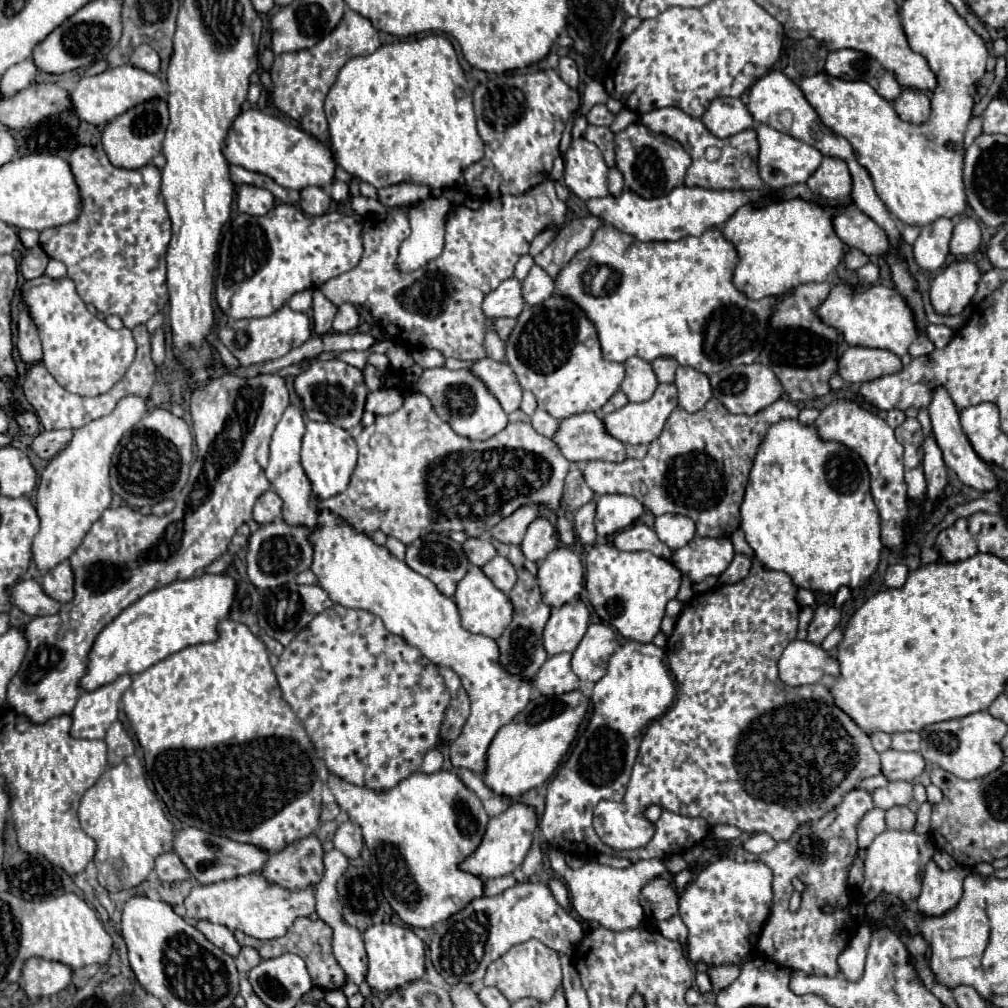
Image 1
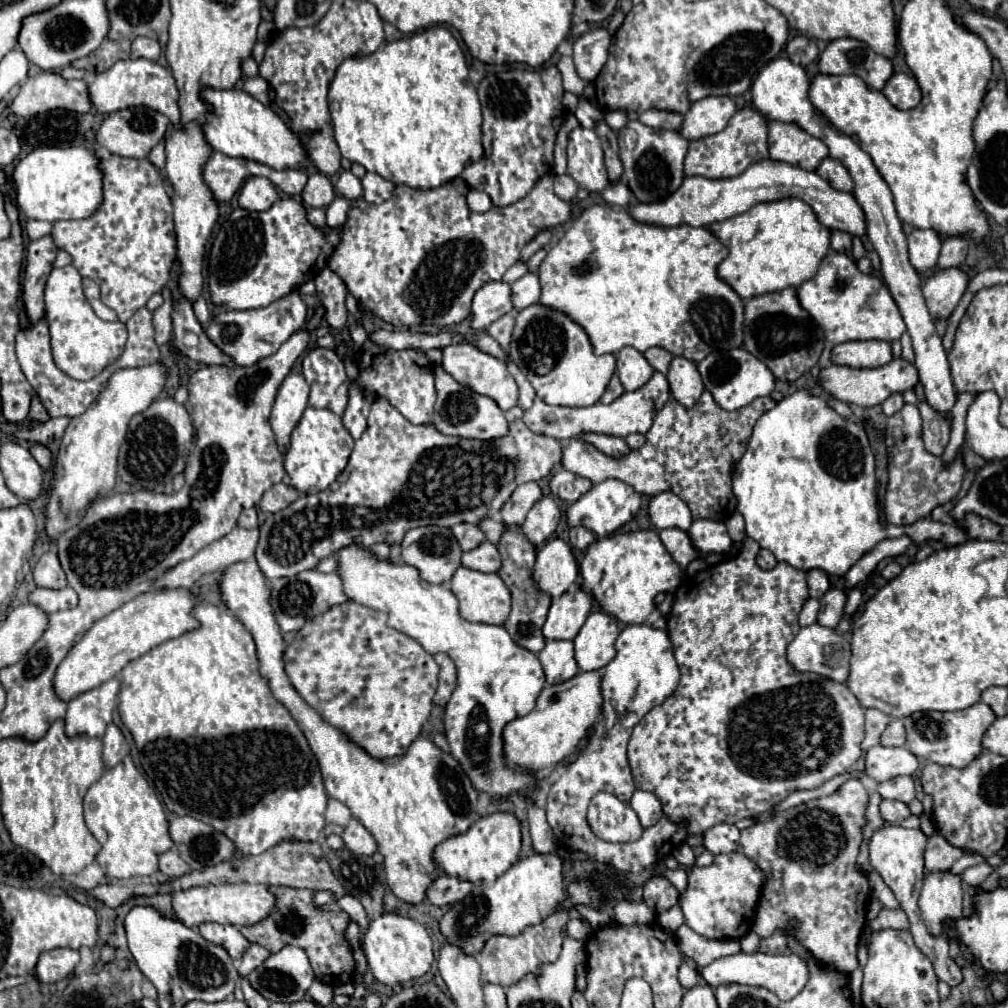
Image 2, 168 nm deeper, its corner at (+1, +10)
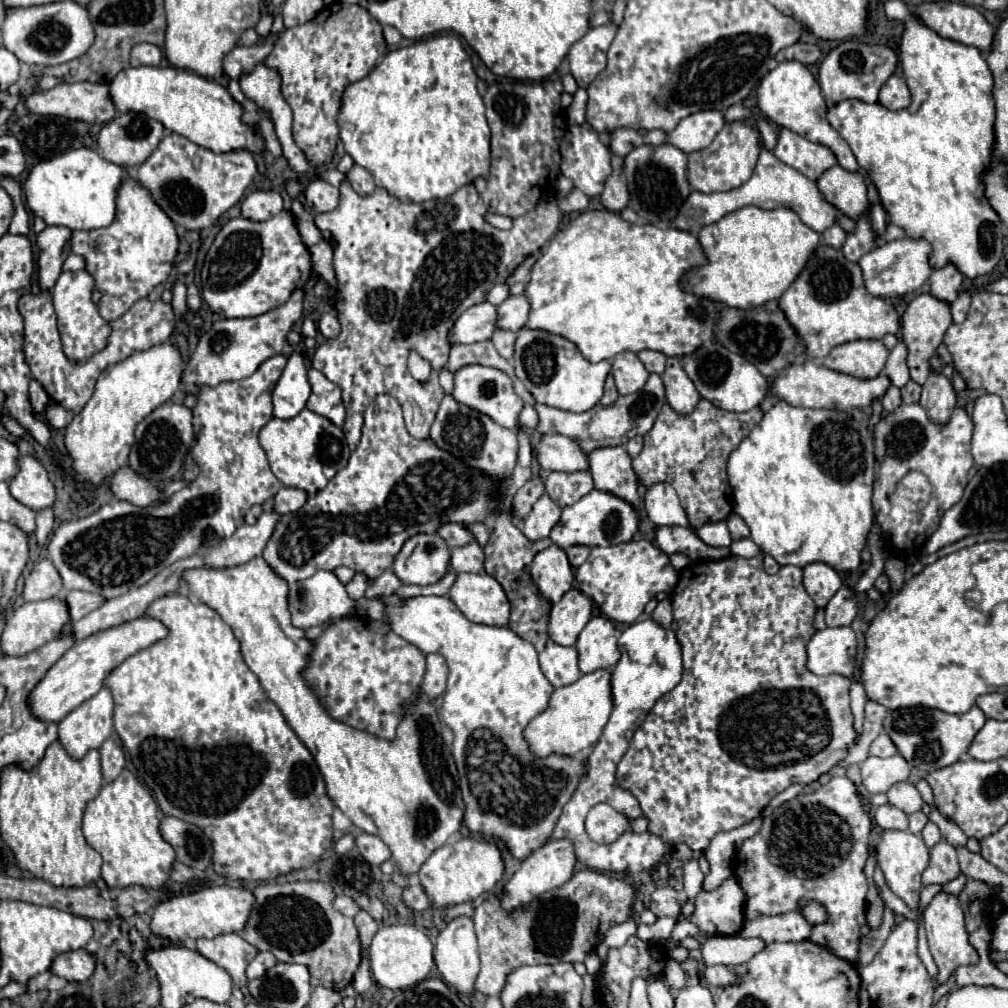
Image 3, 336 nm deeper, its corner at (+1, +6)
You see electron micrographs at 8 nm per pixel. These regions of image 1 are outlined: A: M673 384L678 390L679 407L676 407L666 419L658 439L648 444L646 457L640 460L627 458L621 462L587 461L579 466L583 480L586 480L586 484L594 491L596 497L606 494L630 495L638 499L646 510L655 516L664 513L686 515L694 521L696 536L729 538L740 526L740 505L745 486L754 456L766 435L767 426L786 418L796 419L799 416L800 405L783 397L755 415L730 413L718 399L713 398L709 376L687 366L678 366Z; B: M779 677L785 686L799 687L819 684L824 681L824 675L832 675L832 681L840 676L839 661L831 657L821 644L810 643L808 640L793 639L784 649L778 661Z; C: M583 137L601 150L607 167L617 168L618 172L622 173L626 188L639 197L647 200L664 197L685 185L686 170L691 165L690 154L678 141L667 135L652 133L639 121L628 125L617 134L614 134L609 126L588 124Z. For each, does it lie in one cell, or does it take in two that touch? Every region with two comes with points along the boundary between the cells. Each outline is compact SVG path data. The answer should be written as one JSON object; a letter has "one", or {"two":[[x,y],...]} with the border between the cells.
{"A":{"two":[[712,397],[696,412],[688,412],[679,406]]},"B":"one","C":{"two":[[615,134],[614,151],[615,167]]}}

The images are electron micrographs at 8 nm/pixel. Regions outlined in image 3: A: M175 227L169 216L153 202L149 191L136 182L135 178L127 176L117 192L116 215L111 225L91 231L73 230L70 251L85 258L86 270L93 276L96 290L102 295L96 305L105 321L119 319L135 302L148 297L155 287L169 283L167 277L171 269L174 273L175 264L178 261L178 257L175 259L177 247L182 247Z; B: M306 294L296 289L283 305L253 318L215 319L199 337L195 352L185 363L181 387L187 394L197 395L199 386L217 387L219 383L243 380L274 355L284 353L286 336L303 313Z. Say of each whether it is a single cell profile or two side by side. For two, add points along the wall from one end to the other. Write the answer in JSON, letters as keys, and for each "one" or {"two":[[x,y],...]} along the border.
{"A":"one","B":"one"}

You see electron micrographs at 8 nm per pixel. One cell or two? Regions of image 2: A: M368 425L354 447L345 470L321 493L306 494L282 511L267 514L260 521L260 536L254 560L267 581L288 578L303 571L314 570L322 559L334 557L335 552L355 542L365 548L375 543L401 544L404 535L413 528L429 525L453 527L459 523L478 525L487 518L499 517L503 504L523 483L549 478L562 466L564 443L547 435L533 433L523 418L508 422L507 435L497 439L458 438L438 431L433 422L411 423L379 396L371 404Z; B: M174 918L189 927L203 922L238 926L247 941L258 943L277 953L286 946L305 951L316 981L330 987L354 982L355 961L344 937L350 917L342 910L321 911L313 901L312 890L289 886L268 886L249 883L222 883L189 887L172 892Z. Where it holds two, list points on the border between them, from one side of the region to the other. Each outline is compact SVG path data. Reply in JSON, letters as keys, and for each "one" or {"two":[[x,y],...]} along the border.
{"A":"one","B":{"two":[[269,886],[269,890],[276,898],[273,909],[255,924],[238,926]]}}

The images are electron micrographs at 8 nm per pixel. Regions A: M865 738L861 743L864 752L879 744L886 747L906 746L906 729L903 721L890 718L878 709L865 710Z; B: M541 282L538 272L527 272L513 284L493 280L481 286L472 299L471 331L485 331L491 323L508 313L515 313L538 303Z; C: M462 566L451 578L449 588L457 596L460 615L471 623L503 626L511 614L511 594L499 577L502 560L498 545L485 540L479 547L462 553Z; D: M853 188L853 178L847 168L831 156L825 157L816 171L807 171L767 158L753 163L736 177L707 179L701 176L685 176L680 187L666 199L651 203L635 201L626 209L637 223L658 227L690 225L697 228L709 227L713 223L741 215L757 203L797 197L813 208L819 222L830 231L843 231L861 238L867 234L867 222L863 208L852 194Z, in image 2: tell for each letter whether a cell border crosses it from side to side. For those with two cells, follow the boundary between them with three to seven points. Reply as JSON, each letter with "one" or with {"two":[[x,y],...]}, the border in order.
{"A":{"two":[[892,718],[880,735],[880,743]]},"B":{"two":[[511,284],[511,301],[515,311]]},"C":{"two":[[462,566],[464,565],[483,572],[495,572],[497,574]]},"D":{"two":[[815,172],[835,189],[851,193]]}}

